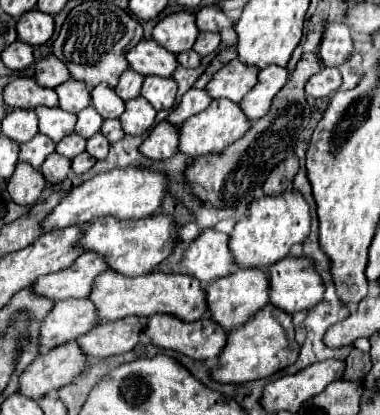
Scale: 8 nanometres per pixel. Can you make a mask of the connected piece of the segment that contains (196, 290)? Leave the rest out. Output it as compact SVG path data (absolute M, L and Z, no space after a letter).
M106 270L96 278L90 292L90 302L96 308L98 320L120 320L126 316L140 316L148 318L150 314L168 314L176 316L182 322L194 322L208 314L204 290L196 278L188 278L186 274L164 274L164 272L152 272L136 278L124 278L122 274L112 274L112 270Z

